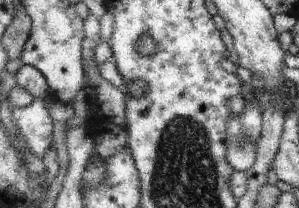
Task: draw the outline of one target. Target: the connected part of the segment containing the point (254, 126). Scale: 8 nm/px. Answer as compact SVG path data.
M245 98L244 113L231 120L228 160L235 171L247 173L256 162L257 144L261 134L262 114Z

